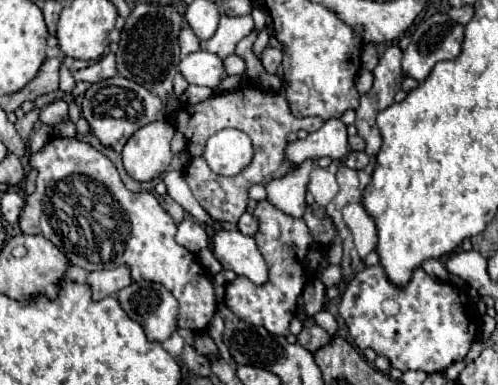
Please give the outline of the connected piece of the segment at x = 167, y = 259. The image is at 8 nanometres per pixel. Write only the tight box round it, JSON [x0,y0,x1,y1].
[19,138,215,332]

